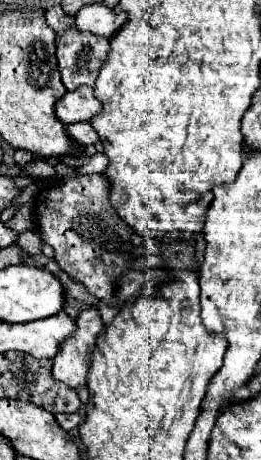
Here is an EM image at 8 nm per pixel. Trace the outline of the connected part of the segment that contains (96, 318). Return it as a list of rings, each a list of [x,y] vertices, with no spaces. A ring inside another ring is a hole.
[[[83,309],[79,319],[77,319],[77,333],[73,337],[69,337],[69,341],[65,341],[65,345],[61,347],[63,353],[59,353],[53,359],[53,377],[65,385],[69,385],[69,389],[79,391],[81,387],[87,385],[87,373],[89,373],[89,359],[91,353],[97,345],[97,337],[105,331],[105,323],[101,321],[101,315],[97,309]]]

